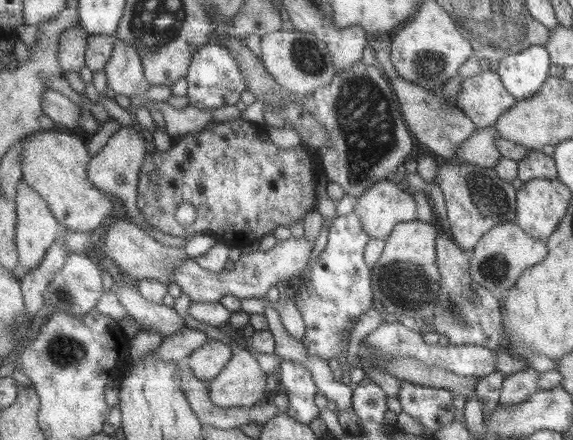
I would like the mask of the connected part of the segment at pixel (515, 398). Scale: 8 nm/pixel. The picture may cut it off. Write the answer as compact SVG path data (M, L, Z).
M533 367L506 375L500 390L500 404L503 406L518 405L525 402L540 388L540 372Z

